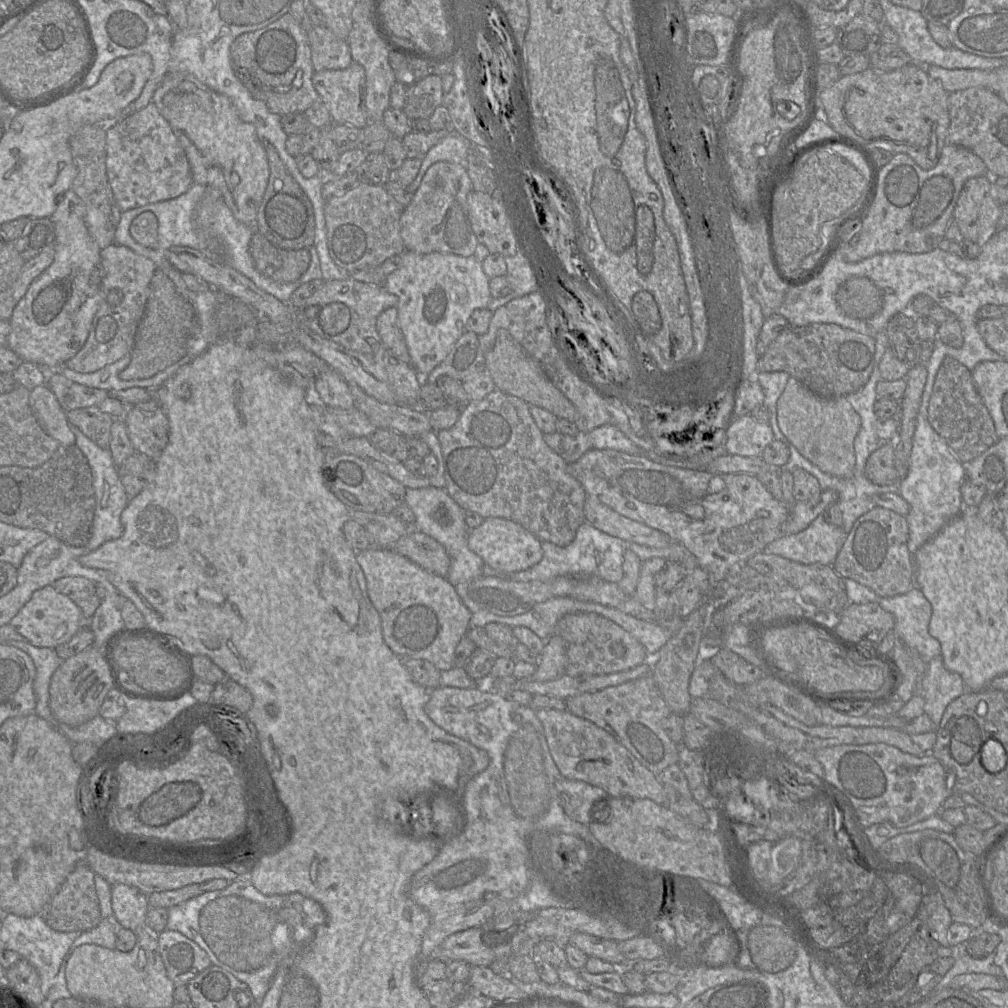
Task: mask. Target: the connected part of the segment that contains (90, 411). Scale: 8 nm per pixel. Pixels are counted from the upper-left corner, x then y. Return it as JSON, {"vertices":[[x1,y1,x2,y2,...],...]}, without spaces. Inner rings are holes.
{"vertices":[[96,406,65,411,67,420,91,441,103,449,109,448,111,426,114,418]]}

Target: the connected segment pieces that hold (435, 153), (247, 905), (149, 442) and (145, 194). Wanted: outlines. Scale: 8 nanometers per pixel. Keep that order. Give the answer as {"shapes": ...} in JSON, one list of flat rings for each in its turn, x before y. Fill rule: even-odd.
{"shapes":[[[449,134,434,145,423,157,419,172,409,190,413,194,417,191,420,183,429,167,439,161,447,161,459,164,467,170,467,156,471,151,471,141,459,134]],[[234,880,233,882,230,882,229,885,224,889,204,892,185,902,169,907,166,929,178,931,198,944,207,953,213,965,222,968,249,987,257,1005,259,1006,262,1003,265,994,269,990,274,974,280,964,287,959,295,957,305,946,307,946,312,940,315,930,324,924,325,921,326,913,324,908,321,906,321,904,310,897,304,896,300,893,268,896,258,891,251,880]],[[155,398,135,405,123,418,135,452,156,461,168,443,169,423]],[[153,103,106,130,106,173,122,212,176,198,194,183,179,140]]]}

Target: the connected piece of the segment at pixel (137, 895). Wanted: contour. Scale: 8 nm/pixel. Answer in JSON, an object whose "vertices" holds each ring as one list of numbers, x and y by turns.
{"vertices":[[126,884,112,886,112,909,118,927,135,931,146,926,149,908,148,894,137,887]]}

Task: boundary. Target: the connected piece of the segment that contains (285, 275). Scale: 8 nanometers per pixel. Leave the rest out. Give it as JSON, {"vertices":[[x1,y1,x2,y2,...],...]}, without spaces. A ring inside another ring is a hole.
{"vertices":[[256,230,250,241,250,253,255,268,279,284,298,280,308,269,311,260,308,249,280,249]]}

